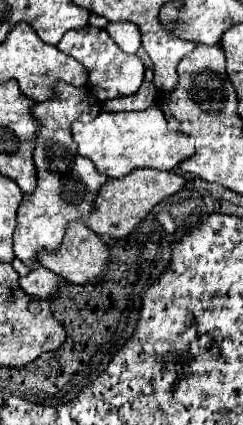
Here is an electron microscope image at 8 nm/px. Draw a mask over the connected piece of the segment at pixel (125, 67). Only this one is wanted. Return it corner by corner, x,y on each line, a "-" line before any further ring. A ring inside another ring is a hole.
83,26
77,30
67,32
59,46
61,52
73,56
77,62
81,62
89,74
87,80
87,88
95,94
97,100
105,102
111,98
119,98
119,96
129,96
135,94
143,82
143,64
135,54
125,54
115,42
113,38
107,34
107,30
103,28
95,28
95,26

